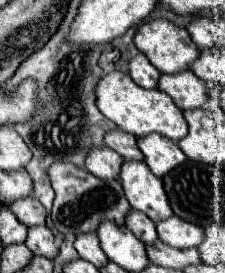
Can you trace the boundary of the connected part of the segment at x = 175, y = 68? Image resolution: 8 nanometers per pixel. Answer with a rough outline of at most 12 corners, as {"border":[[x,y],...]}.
{"border":[[141,24],[135,46],[163,74],[201,52],[185,28]]}

